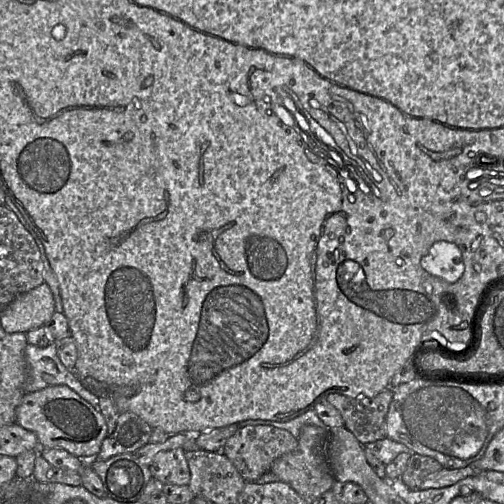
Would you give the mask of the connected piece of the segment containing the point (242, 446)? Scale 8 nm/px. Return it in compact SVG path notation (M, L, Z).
M247 425L237 430L225 443L222 453L233 463L245 481L256 481L270 471L273 462L292 452L298 439L284 429L270 425Z

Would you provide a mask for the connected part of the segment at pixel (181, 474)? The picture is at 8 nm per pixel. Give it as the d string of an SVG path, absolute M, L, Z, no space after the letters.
M183 448L158 452L149 469L152 477L164 484L189 484L190 470Z

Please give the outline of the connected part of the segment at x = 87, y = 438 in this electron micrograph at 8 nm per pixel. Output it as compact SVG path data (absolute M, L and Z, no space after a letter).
M67 385L26 393L16 410L16 422L36 434L40 448L59 447L85 461L97 457L107 435L101 412Z

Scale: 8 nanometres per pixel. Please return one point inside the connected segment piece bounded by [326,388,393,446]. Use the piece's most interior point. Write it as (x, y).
(365, 417)

